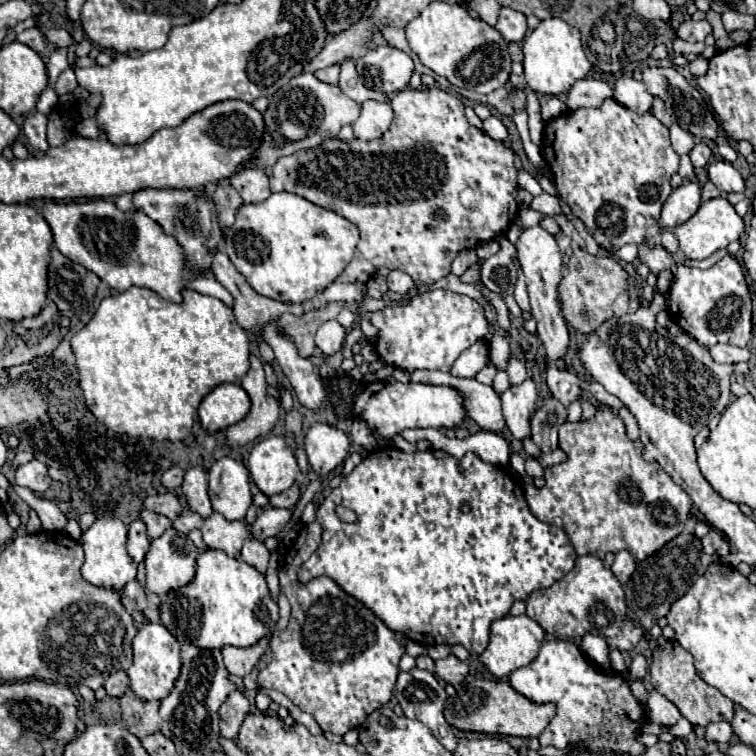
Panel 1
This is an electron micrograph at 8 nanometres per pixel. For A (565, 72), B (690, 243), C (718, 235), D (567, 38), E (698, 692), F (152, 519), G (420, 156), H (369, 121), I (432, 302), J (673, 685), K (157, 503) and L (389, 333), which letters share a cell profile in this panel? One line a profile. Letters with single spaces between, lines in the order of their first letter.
A D
B C
E J
F
G
H
I L
K

